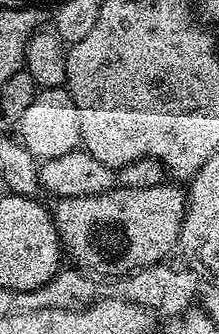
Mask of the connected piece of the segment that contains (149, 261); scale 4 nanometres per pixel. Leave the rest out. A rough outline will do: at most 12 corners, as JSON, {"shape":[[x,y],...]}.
{"shape":[[174,182],[56,198],[62,250],[126,277],[176,250]]}

